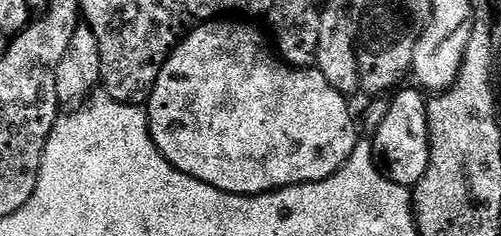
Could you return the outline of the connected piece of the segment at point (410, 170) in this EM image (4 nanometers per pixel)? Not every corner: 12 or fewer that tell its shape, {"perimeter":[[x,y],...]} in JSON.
{"perimeter":[[397,90],[372,154],[391,183],[412,189],[430,157],[428,104]]}

